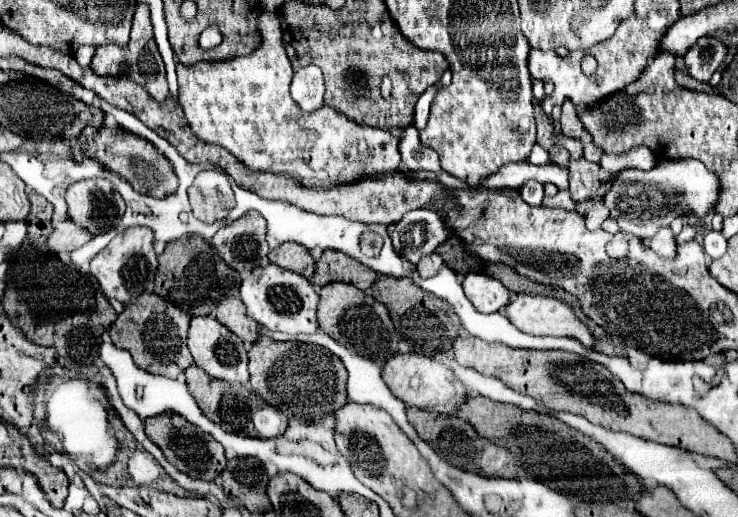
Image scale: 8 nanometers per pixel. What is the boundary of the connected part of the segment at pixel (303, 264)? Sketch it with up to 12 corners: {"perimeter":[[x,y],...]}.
{"perimeter":[[295,242],[269,252],[269,262],[311,278],[315,260]]}

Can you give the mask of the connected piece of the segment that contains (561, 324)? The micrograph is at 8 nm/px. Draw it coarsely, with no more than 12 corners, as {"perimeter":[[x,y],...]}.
{"perimeter":[[517,294],[505,316],[533,336],[569,336],[591,348],[571,306]]}

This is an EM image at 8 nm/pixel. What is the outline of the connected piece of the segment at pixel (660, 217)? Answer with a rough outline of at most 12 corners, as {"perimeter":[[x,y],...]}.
{"perimeter":[[695,158],[623,170],[611,218],[651,238],[681,214],[699,220],[720,184]]}

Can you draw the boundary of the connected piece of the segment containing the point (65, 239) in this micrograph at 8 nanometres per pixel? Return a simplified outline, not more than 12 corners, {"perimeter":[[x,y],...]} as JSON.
{"perimeter":[[65,220],[53,228],[47,248],[71,252],[93,238]]}

